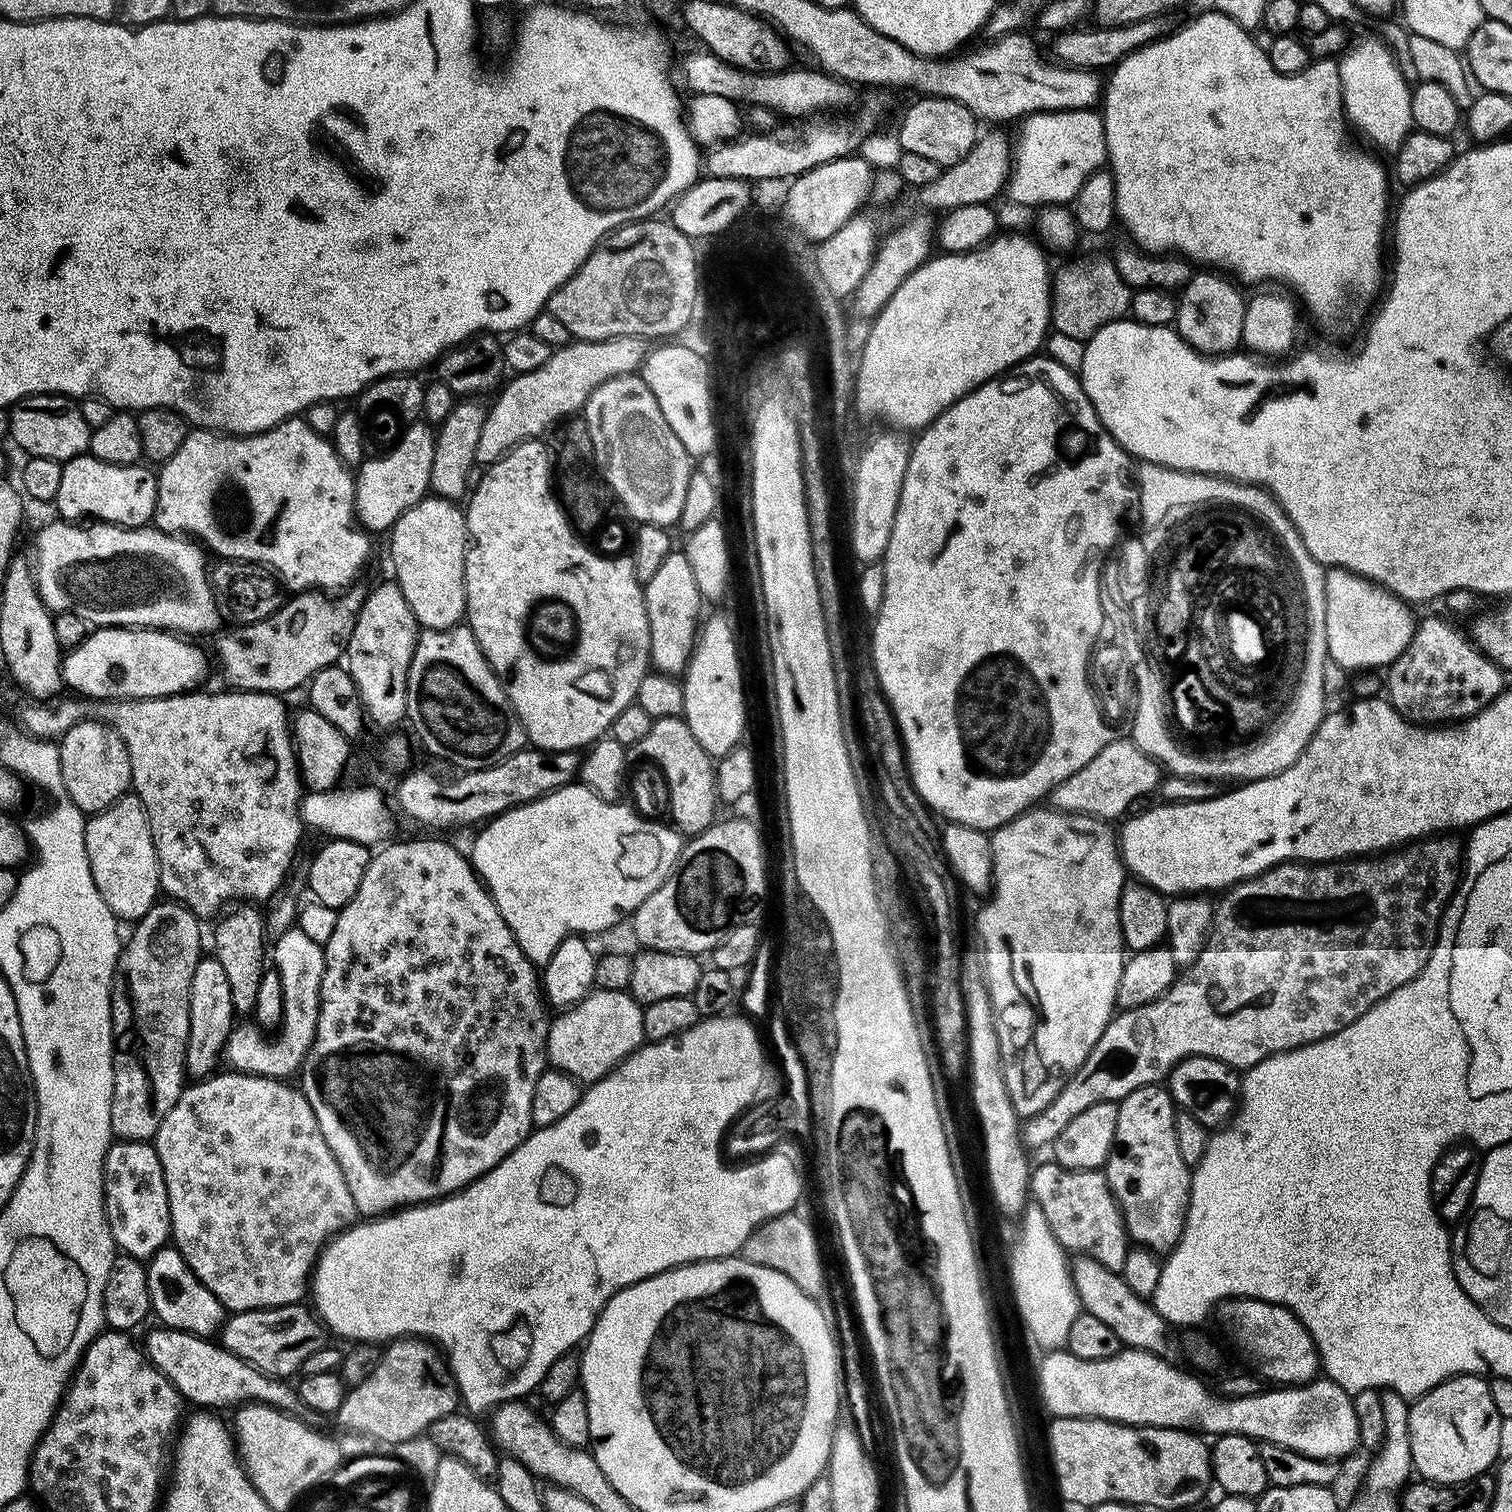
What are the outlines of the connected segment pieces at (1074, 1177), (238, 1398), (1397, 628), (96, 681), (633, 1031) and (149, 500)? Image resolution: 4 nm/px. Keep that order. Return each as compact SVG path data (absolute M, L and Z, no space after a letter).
M1055 1162L1035 1165L1032 1168L1030 1196L1043 1210L1050 1231L1057 1234L1076 1232L1077 1246L1092 1248L1091 1255L1101 1264L1111 1265L1112 1256L1119 1257L1125 1251L1120 1205L1116 1203L1103 1171L1064 1168Z
M156 1326L142 1340L142 1347L150 1363L180 1391L181 1397L189 1405L196 1404L192 1406L199 1406L204 1410L232 1410L242 1404L265 1404L271 1408L283 1408L289 1414L301 1411L300 1393L293 1385L292 1388L288 1385L291 1383L287 1379L266 1374L258 1366L226 1350L215 1339Z
M1328 568L1325 574L1325 624L1322 627L1322 637L1326 645L1326 656L1329 661L1333 664L1336 663L1340 668L1360 668L1356 670L1380 670L1387 667L1393 661L1397 660L1406 646L1409 645L1413 638L1413 630L1416 625L1416 618L1413 618L1410 610L1411 607L1402 600L1397 599L1395 595L1386 591L1378 584L1373 584L1370 580L1365 580L1362 576L1356 576L1353 572L1348 572L1345 568Z
M100 626L97 627L95 630L89 631L87 638L81 642L81 644L77 644L75 648L71 649L71 651L69 651L67 653L67 655L65 655L63 657L61 666L60 666L60 672L63 674L64 676L64 683L65 685L67 685L67 687L70 689L71 687L73 688L74 691L73 693L79 694L81 697L84 698L91 698L94 700L99 700L101 702L105 701L105 700L149 700L150 698L158 698L159 696L179 696L180 693L182 692L187 692L189 690L195 689L197 687L196 684L199 682L200 679L203 678L204 676L204 652L202 649L199 648L198 645L196 644L187 644L186 641L187 639L181 638L179 635L173 634L167 630L157 630L155 628L114 628L111 626Z
M596 988L589 991L587 996L581 996L579 1000L563 1009L557 1016L560 1017L557 1020L555 1017L548 1026L548 1060L553 1069L565 1072L567 1076L579 1080L585 1085L593 1084L604 1077L607 1072L611 1072L617 1064L621 1064L646 1040L644 1008L627 990L619 992L618 990Z
M91 454L75 456L73 460L63 461L62 483L54 508L61 512L68 522L100 521L105 524L119 524L122 528L143 528L156 514L155 471L140 468L135 464L111 464L102 462Z

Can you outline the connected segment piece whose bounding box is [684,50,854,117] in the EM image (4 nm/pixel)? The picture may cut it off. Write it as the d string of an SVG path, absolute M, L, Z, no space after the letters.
M706 50L699 51L688 55L684 60L684 84L692 94L718 94L744 106L761 104L780 114L785 112L788 116L805 115L804 117L823 113L820 112L823 108L840 108L852 100L853 85L837 80L827 72L809 67L810 69L796 68L793 72L772 70L767 74L753 74L743 68L724 63Z

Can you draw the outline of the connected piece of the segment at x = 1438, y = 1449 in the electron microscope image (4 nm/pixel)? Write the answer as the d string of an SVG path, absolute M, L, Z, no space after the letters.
M1453 1376L1409 1407L1412 1467L1434 1484L1464 1484L1497 1463L1502 1421L1490 1398L1490 1383L1478 1376Z

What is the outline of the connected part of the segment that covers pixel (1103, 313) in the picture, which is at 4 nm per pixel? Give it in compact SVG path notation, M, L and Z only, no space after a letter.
M1088 256L1085 260L1064 264L1055 269L1052 281L1051 327L1062 334L1070 334L1070 338L1087 342L1102 326L1129 315L1133 291L1111 259Z

